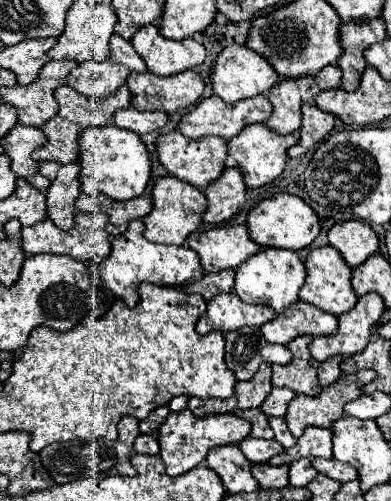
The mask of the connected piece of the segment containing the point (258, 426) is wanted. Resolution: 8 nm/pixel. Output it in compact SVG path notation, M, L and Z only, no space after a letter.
M237 409L233 413L239 415L239 417L243 417L243 419L247 419L247 421L251 421L251 425L253 425L251 435L253 437L273 439L273 429L269 427L269 421L267 421L267 417L265 417L265 413L261 409L247 409L247 411L239 411Z

